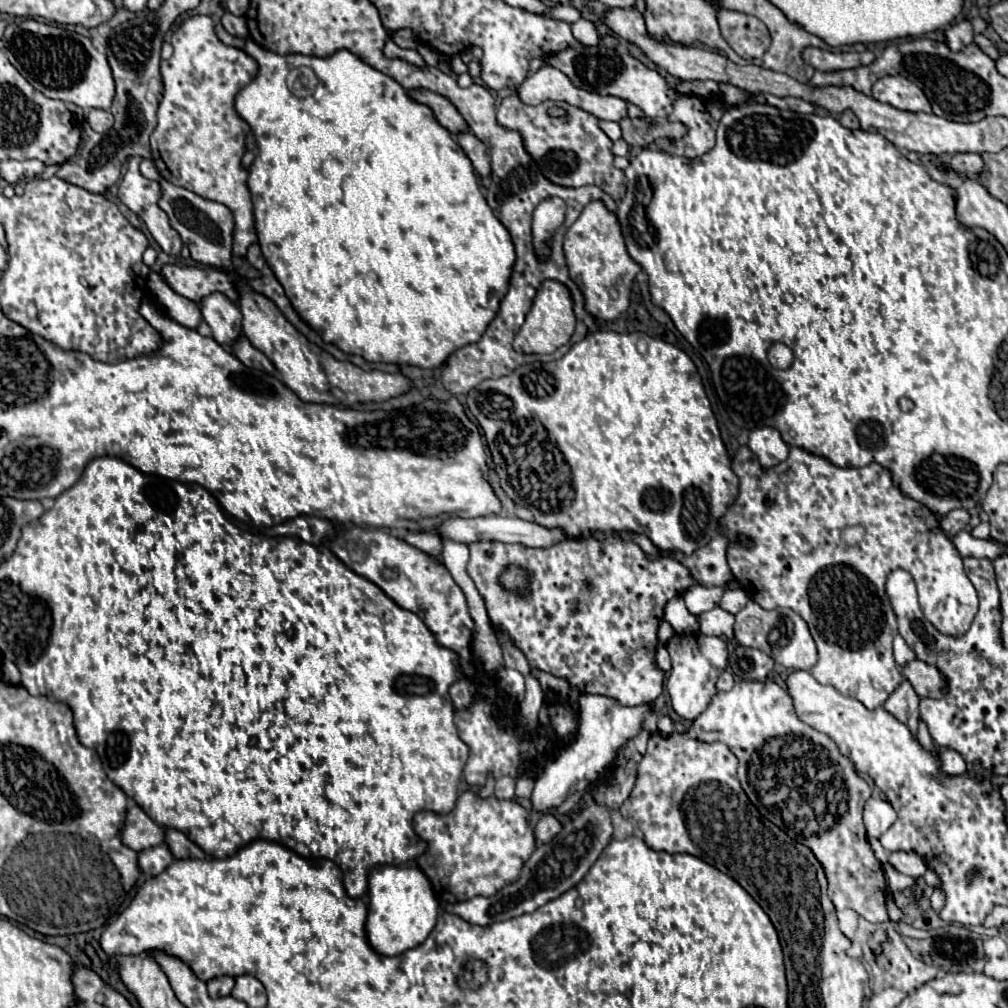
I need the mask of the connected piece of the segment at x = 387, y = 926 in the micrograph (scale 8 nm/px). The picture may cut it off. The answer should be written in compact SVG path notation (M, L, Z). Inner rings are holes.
M381 864L369 872L369 944L385 956L397 956L425 942L435 926L439 904L433 896L427 876L419 868L399 868Z

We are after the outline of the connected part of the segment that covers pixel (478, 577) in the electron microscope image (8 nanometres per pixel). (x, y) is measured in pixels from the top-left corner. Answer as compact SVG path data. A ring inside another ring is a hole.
M593 538L567 540L567 542L561 542L561 544L549 546L549 548L527 548L523 544L503 544L503 542L477 542L477 544L469 544L469 552L471 552L471 558L469 558L469 564L467 564L467 572L473 578L477 590L481 592L481 596L485 600L491 626L499 628L503 634L507 634L513 640L513 644L525 654L525 658L527 658L531 668L541 668L541 670L545 670L545 672L549 672L553 676L565 678L571 684L571 688L579 690L579 694L601 694L601 696L617 700L621 706L637 706L637 704L645 704L645 702L651 700L651 678L655 678L655 672L659 668L657 662L655 662L655 648L657 648L659 618L663 618L663 606L665 606L665 602L669 598L685 592L687 588L691 588L695 584L695 580L691 578L689 570L683 564L679 564L673 558L649 560L635 542L631 542L631 540L617 540L617 538L609 538L605 542L597 542ZM509 564L519 566L519 568L529 572L531 580L527 584L527 590L529 590L527 594L523 594L523 592L509 592L509 590L505 590L501 586L499 576L501 576L501 572Z

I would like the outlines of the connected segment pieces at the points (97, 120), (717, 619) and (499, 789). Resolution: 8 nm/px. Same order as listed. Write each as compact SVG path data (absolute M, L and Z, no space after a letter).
M89 110L87 112L87 122L95 132L107 132L113 126L113 114L109 110Z
M715 606L709 612L699 614L699 624L701 624L701 632L707 636L719 636L719 638L733 638L733 614L721 610L719 606Z
M501 776L495 784L495 796L501 800L513 800L515 798L515 780L513 776Z

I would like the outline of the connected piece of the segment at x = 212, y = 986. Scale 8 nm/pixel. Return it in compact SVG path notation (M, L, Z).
M221 976L221 978L213 978L213 980L207 982L207 990L209 990L211 998L229 996L233 986L235 986L235 980L231 976Z

